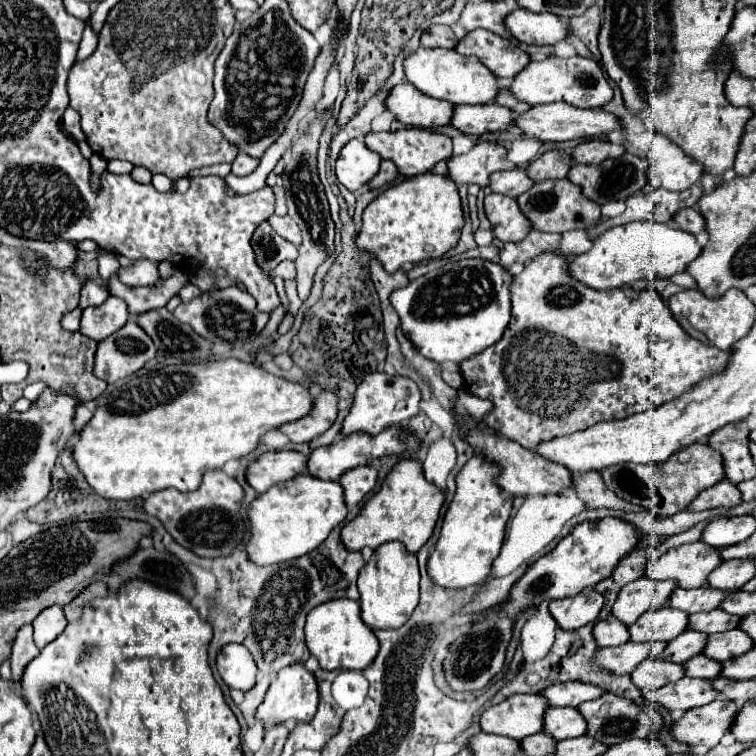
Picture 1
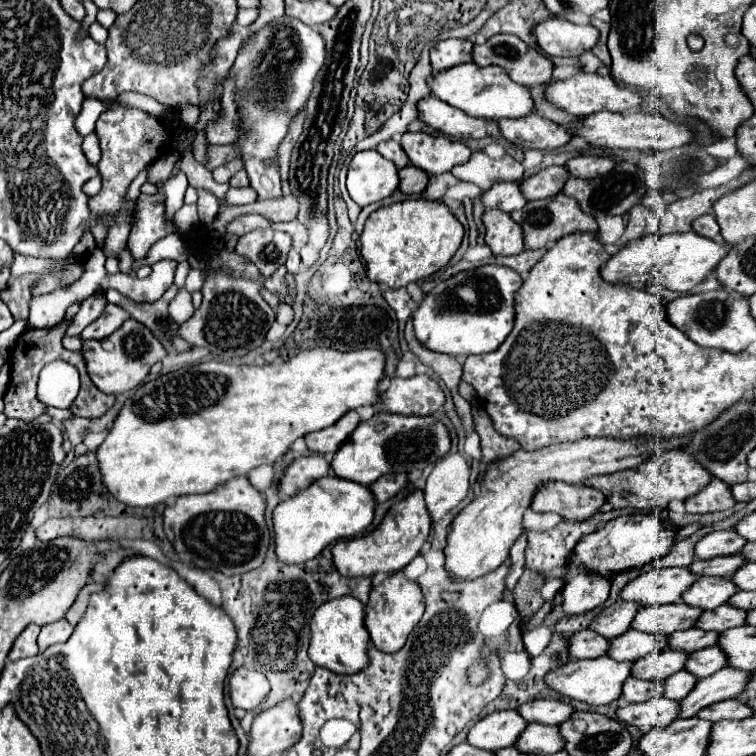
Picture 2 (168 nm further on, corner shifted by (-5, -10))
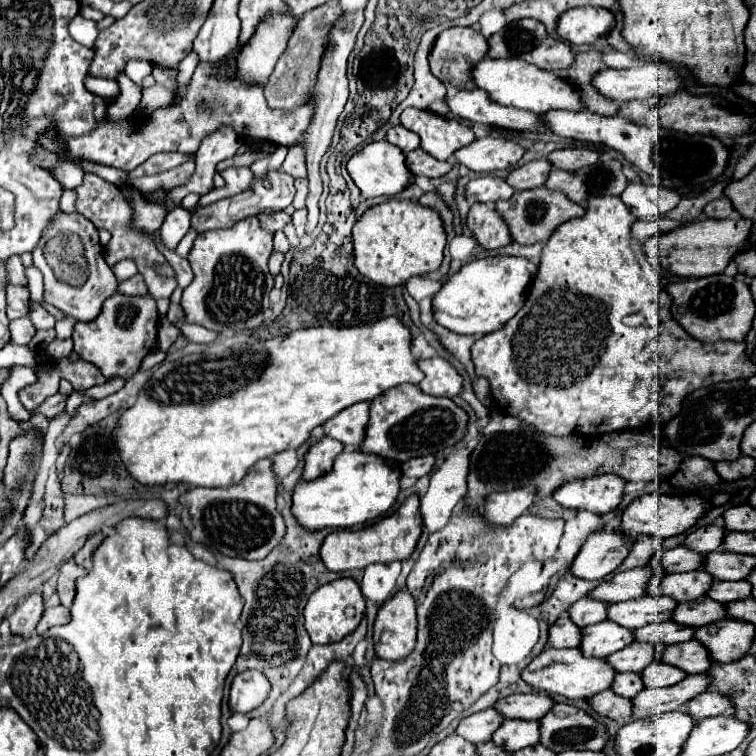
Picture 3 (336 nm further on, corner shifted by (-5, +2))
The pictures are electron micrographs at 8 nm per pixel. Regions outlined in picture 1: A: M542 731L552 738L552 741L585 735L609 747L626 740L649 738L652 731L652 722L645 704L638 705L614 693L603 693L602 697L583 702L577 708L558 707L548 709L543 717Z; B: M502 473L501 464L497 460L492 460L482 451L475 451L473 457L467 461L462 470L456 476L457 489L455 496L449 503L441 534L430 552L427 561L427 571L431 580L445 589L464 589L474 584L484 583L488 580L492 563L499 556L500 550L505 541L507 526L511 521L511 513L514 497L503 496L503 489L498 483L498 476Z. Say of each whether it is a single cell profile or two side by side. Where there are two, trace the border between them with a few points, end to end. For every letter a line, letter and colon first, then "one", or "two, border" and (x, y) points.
A: two, border (575, 709), (582, 715), (586, 723), (584, 734)
B: one

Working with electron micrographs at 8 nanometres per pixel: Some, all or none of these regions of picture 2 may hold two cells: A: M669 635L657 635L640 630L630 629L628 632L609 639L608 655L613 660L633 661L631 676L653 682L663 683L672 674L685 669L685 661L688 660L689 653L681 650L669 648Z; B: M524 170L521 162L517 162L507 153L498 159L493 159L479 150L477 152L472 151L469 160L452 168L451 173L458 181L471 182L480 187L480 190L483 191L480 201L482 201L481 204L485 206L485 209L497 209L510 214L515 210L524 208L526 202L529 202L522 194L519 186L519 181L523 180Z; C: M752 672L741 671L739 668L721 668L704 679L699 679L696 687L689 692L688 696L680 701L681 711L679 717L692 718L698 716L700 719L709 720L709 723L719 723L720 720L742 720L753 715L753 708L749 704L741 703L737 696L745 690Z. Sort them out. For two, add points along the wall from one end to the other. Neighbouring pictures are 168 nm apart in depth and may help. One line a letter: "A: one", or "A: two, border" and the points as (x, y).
A: two, border (668, 648), (665, 647), (662, 650), (652, 651), (633, 661)
B: two, border (518, 182), (512, 180), (496, 181), (483, 192)
C: two, border (736, 699), (728, 698), (710, 703), (697, 715)

